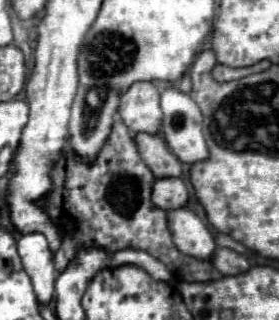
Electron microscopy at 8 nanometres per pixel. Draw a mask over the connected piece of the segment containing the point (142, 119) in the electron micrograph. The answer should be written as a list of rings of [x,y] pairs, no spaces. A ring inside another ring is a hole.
[[[137,82],[121,94],[119,116],[135,134],[157,134],[163,112],[159,108],[159,92],[153,82]]]

